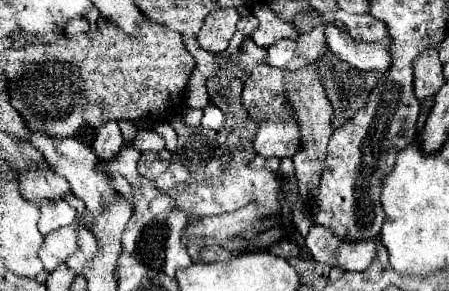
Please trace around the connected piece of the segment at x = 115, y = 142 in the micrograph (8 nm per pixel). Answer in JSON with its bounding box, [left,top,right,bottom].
[92,122,124,162]

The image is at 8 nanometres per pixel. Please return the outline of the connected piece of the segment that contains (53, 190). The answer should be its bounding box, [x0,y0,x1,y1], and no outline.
[18,168,70,202]

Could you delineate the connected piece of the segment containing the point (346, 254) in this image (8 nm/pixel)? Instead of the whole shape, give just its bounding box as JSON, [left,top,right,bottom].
[336,240,376,272]

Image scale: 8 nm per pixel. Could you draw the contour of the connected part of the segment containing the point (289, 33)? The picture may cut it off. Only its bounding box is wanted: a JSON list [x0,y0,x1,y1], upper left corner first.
[252,6,298,48]

